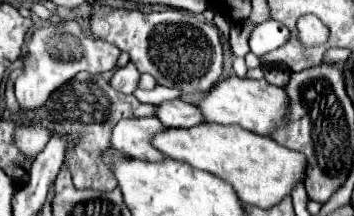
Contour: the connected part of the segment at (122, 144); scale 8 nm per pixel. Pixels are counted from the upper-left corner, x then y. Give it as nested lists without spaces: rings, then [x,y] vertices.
[[[158,118],[120,120],[112,132],[112,148],[146,162],[162,162],[166,156],[152,146],[152,138],[166,130]]]

